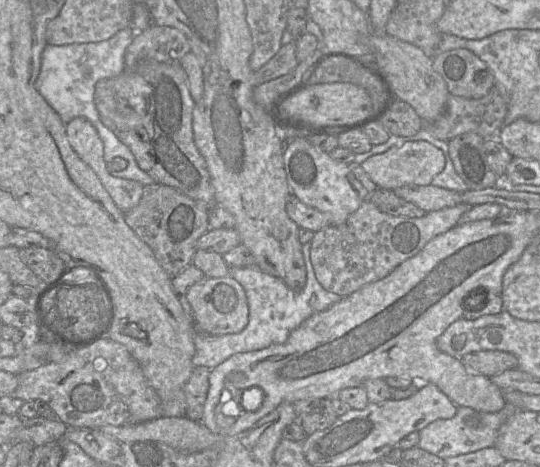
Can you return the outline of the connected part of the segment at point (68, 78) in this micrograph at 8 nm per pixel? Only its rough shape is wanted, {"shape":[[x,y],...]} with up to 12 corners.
{"shape":[[129,26],[103,41],[47,43],[35,87],[64,124],[96,128],[112,176],[155,181],[102,123],[96,83],[125,70]]}

